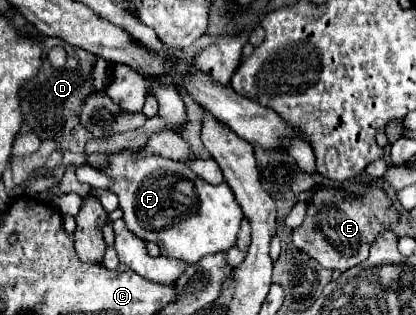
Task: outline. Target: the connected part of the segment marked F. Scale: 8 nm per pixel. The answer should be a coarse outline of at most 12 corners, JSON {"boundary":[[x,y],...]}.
{"boundary":[[112,154],[124,222],[188,264],[236,246],[226,182]]}

